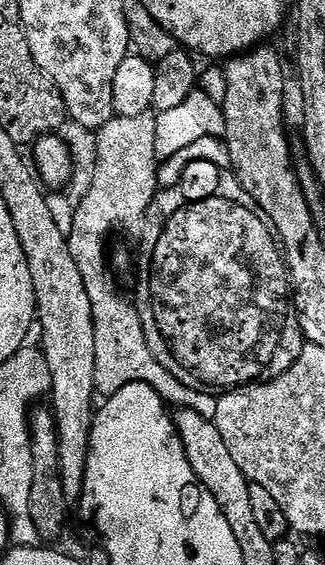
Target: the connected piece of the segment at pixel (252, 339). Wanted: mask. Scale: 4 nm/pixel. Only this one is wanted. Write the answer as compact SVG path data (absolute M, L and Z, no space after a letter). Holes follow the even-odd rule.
M192 162L188 166L188 170L184 170L179 184L171 188L163 188L155 196L152 206L146 211L144 221L146 241L142 244L142 260L146 263L147 274L150 275L150 298L154 310L154 322L163 338L163 340L156 340L156 338L150 340L152 354L156 354L160 366L164 366L164 370L168 370L176 378L180 378L180 382L184 382L184 386L188 386L192 390L215 394L225 394L235 388L244 388L283 376L300 358L304 343L302 327L298 321L298 311L292 307L292 285L286 266L286 257L278 234L274 231L274 223L270 221L268 214L264 214L264 210L260 210L258 204L257 206L246 206L240 200L230 198L230 196L248 195L248 190L244 190L244 186L239 180L230 182L233 176L235 175L230 168L212 166L212 162ZM192 178L210 180L212 186L208 190L204 186L198 186L200 190L184 190L184 188L196 188L196 184L190 182Z

